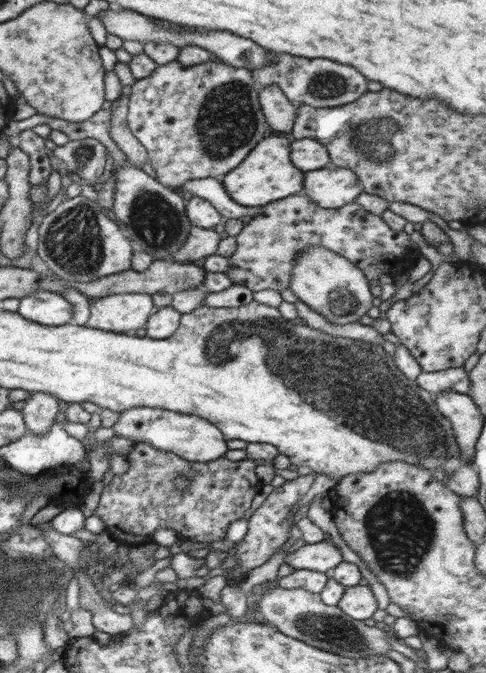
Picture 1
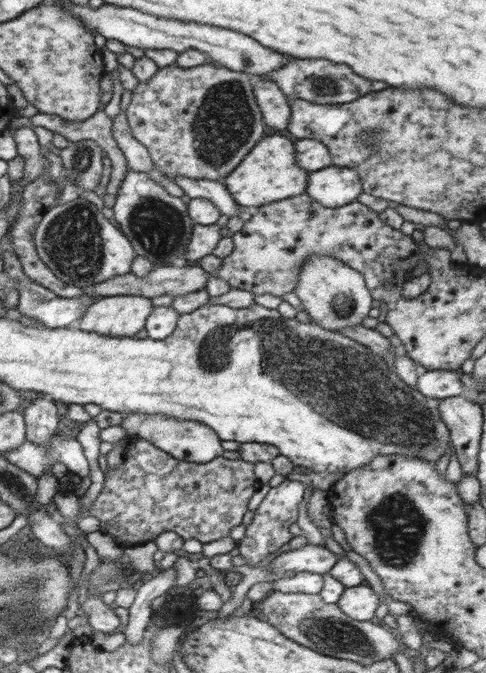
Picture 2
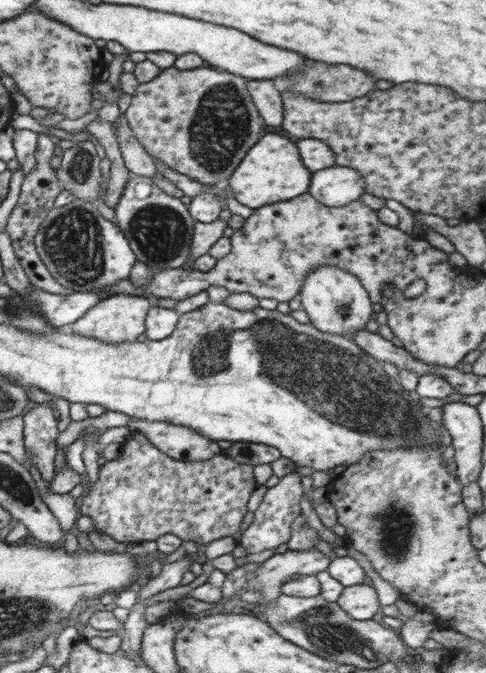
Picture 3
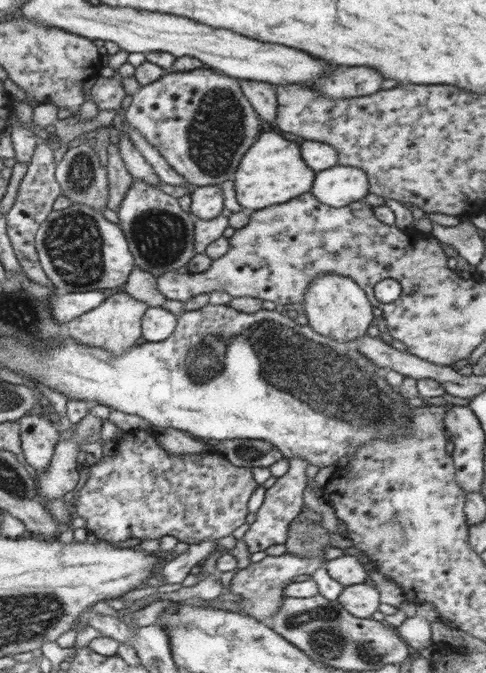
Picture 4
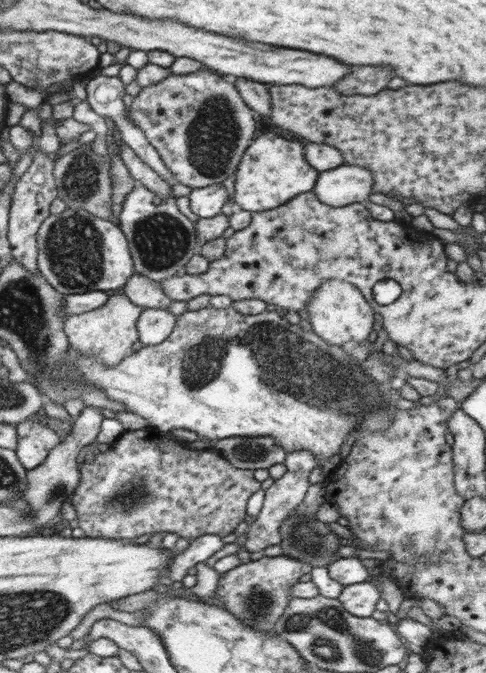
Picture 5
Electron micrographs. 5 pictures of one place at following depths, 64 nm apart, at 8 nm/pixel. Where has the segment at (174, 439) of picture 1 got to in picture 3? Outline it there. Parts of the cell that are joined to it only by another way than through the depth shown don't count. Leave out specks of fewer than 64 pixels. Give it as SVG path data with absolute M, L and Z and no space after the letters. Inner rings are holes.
M135 418L128 423L131 432L140 432L176 460L200 462L221 454L218 441L186 425L175 425L168 421L151 421Z

